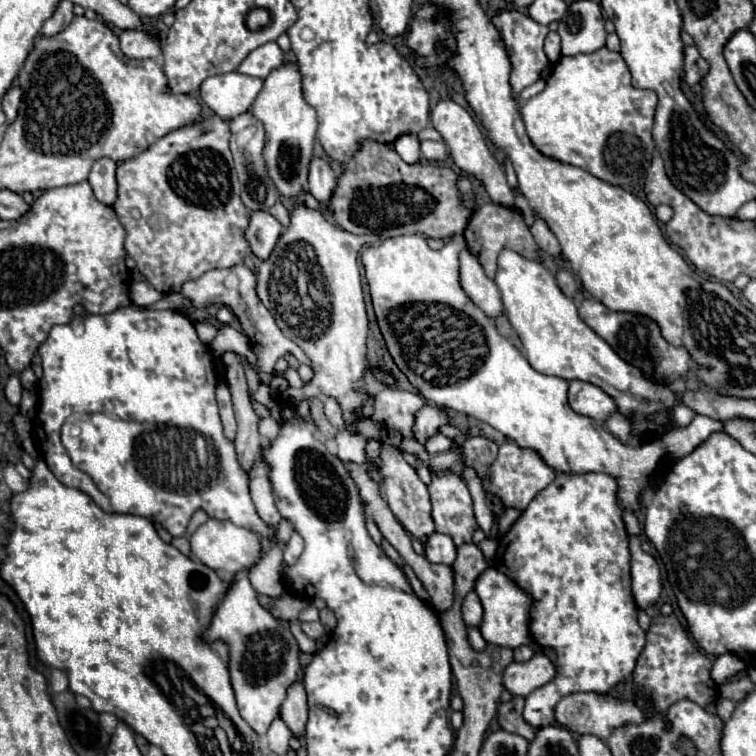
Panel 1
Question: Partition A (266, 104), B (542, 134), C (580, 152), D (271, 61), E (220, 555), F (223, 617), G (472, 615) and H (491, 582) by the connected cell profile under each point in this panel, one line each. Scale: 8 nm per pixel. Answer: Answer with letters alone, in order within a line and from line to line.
A
B C
D
E
F
G
H

